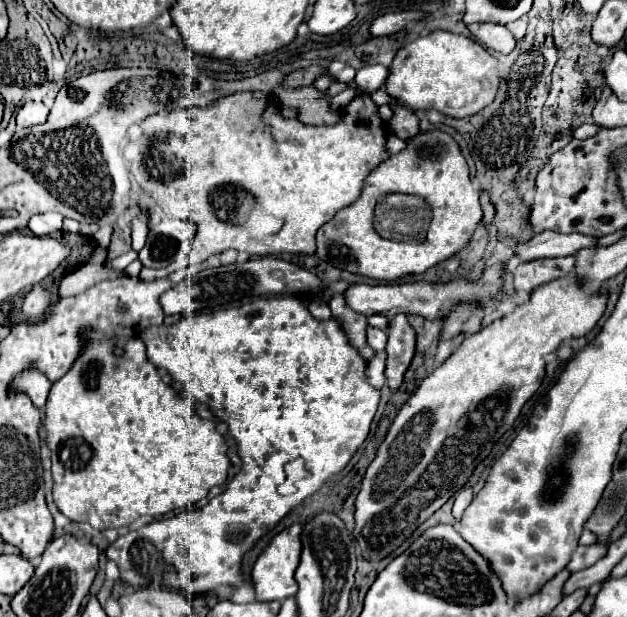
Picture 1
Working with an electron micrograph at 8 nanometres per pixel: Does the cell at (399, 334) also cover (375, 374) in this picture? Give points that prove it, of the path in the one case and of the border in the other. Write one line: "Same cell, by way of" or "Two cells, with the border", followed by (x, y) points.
Two cells, with the border (385, 350), (388, 355), (388, 358), (386, 360), (385, 371), (387, 384)

